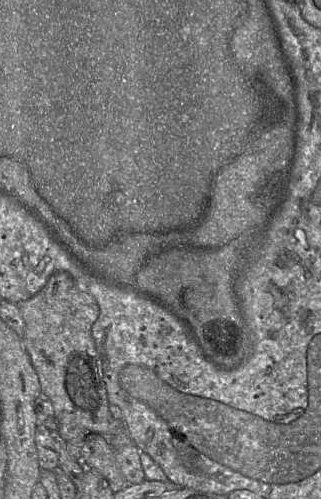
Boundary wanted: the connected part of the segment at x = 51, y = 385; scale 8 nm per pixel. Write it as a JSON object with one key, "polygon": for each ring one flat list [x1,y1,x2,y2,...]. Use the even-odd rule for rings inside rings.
{"polygon":[[56,273,49,277,38,293,19,302,17,306,25,323,22,344,38,375,41,394,52,403,59,438,64,442,82,444,90,433,111,436,123,430,122,420,115,419,109,410,106,386,102,378,102,362,91,333,99,315,95,298,81,290,71,275]]}

